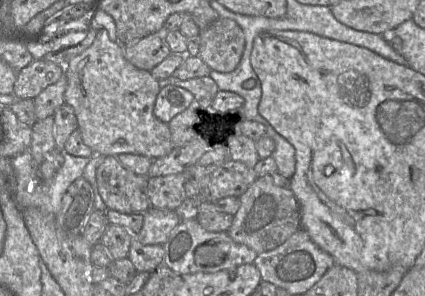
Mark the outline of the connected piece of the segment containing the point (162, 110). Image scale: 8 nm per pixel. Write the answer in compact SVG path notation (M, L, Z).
M169 84L160 89L153 112L160 121L168 124L176 115L186 110L193 101L196 100L191 92Z

